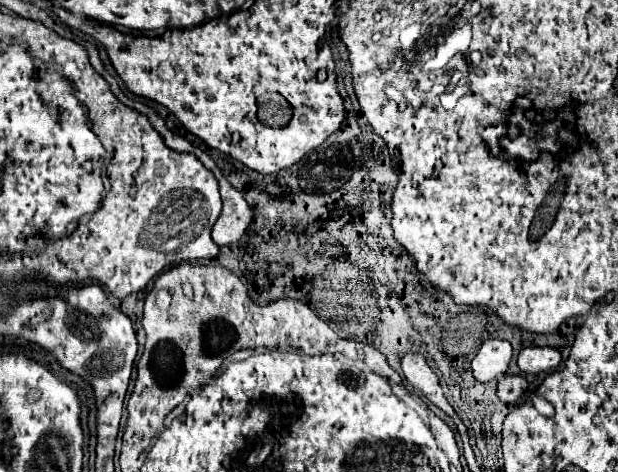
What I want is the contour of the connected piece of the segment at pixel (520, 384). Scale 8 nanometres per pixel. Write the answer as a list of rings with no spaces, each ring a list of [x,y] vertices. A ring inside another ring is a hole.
[[[503,375],[497,385],[497,397],[503,403],[517,403],[527,391],[527,379],[523,375]]]

